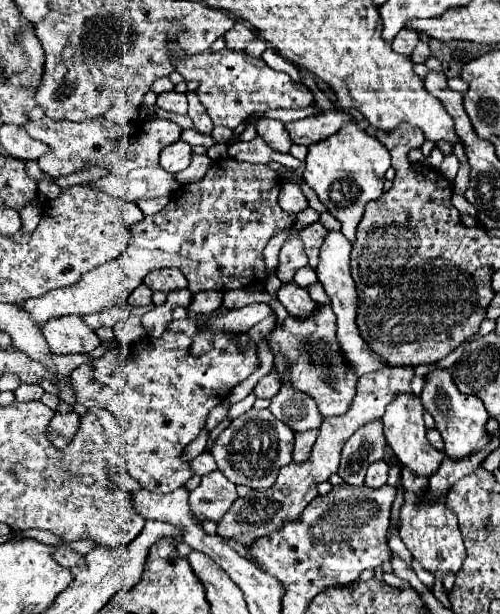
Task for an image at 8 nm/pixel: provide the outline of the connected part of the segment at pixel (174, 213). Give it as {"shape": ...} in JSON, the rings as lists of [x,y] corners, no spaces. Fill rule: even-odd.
{"shape":[[[231,157],[217,159],[201,181],[181,185],[163,211],[139,221],[131,231],[127,249],[117,259],[87,271],[75,285],[27,299],[19,307],[29,313],[37,327],[53,317],[97,313],[127,303],[127,297],[143,283],[143,277],[163,267],[181,269],[191,293],[225,293],[255,285],[265,277],[263,249],[267,241],[295,223],[295,215],[279,207],[279,191],[281,179],[269,165],[251,165]]]}

